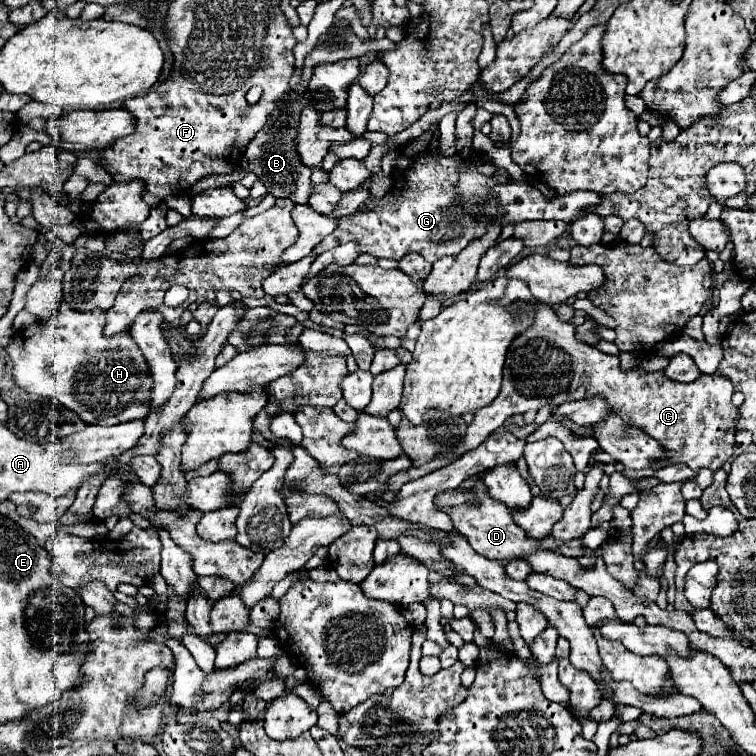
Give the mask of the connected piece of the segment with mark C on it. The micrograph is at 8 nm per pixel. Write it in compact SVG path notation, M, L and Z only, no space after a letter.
M542 305L536 313L534 325L526 329L526 333L516 337L510 355L506 355L500 395L486 409L478 409L472 425L468 425L462 445L458 445L454 453L438 453L430 463L424 463L420 467L412 465L410 469L396 473L394 477L390 477L386 487L372 493L372 497L380 497L386 491L398 493L398 489L402 489L406 481L424 477L444 467L446 463L452 463L454 459L462 457L462 453L476 449L492 431L502 427L502 423L512 415L526 413L530 409L538 411L544 405L556 407L566 401L578 401L594 395L604 397L612 411L616 411L626 423L642 429L662 445L668 461L654 463L652 469L686 463L696 473L702 467L716 471L732 457L734 449L734 421L738 419L738 409L730 403L732 393L732 383L720 375L700 375L692 383L678 383L668 379L664 371L622 371L618 357L606 355L596 347L580 343L576 339L576 327L572 323L560 321L548 305Z

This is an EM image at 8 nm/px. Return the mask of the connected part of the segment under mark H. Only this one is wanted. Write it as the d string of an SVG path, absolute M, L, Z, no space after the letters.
M62 303L59 310L48 321L36 321L12 339L6 347L10 359L14 361L14 379L16 383L26 389L28 393L46 395L58 399L66 409L78 413L84 423L88 425L118 425L134 419L146 419L150 413L150 373L146 369L146 359L142 351L134 343L128 333L118 333L114 337L104 335L106 313L96 309L90 313L78 313L70 308L67 303Z

